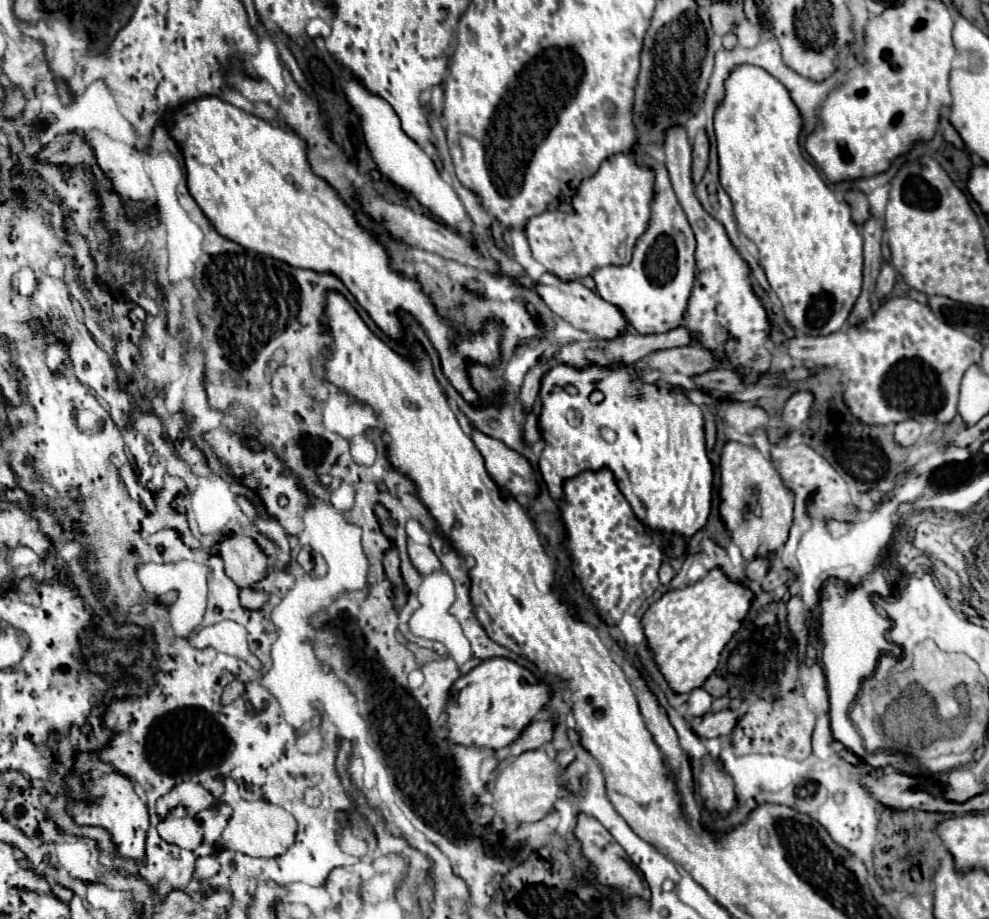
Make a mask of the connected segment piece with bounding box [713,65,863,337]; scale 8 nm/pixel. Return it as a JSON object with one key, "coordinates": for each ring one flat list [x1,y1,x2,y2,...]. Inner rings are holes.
{"coordinates":[[737,65,725,79,725,97,715,109,713,127,721,187,731,197,739,231,759,249,759,265,777,293,785,317,803,335,815,337,839,331,861,293,863,237,853,223,849,203,837,199,817,169,803,157,799,145,803,119,787,87,761,67]]}

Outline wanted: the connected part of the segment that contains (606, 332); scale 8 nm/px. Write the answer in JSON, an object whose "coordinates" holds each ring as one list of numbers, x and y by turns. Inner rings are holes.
{"coordinates":[[543,273,541,279,535,285,537,295,541,297,541,301,547,305,547,309,551,313,555,313,557,317,561,317,563,321,571,323,573,327,597,335,599,339,615,339,619,337,625,329,627,329,627,319,625,315,619,311,619,307,603,301,597,293,593,293,591,289,587,289,585,285,581,285,579,281,561,281,551,273]]}

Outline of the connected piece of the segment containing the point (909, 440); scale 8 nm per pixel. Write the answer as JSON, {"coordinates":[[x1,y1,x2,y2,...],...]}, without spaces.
{"coordinates":[[905,419,905,423,897,423,895,425,895,441,903,447,913,445,921,435,921,423,917,423,915,419]]}

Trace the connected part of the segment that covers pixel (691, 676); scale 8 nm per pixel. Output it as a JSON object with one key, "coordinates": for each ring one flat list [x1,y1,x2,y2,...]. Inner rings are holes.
{"coordinates":[[711,569,701,581,685,589,667,591,647,609,643,615,647,641,675,693,691,693,693,689,703,687,719,665,723,647,741,629,741,619,747,617,753,599,749,587,729,579,721,569]]}

